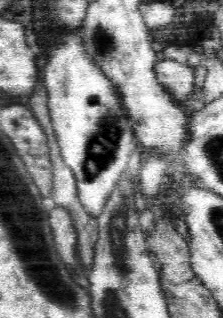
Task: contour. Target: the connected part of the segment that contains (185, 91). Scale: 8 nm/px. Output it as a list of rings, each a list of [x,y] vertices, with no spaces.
[[[173,59],[158,61],[156,79],[175,101],[185,102],[197,89],[194,69]]]

